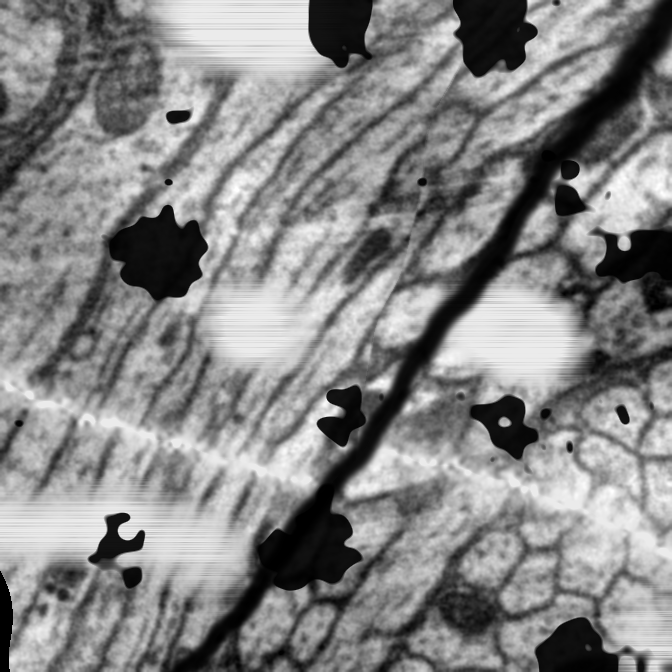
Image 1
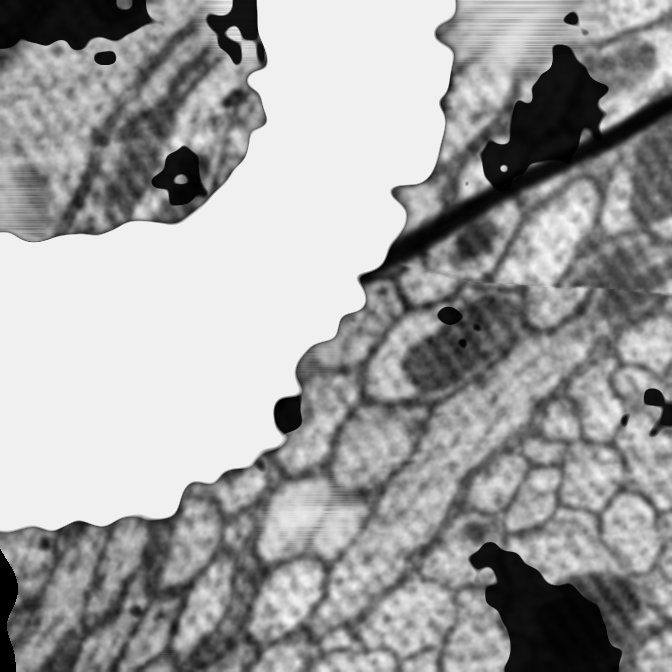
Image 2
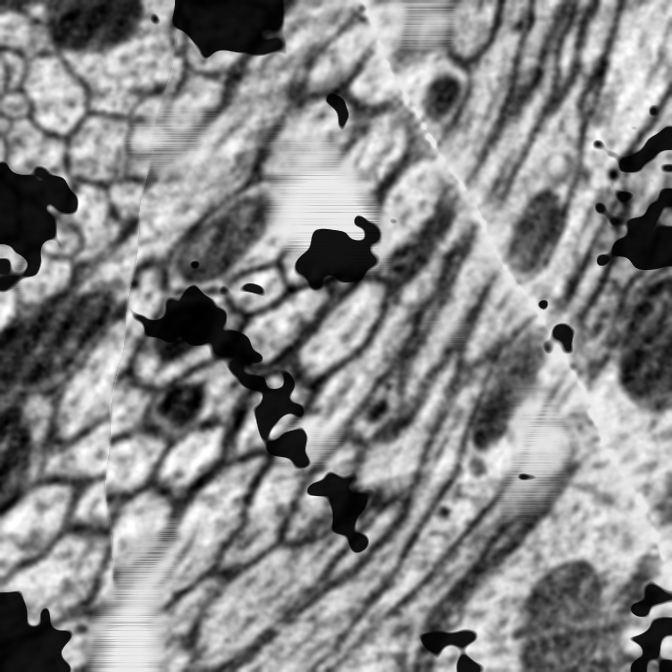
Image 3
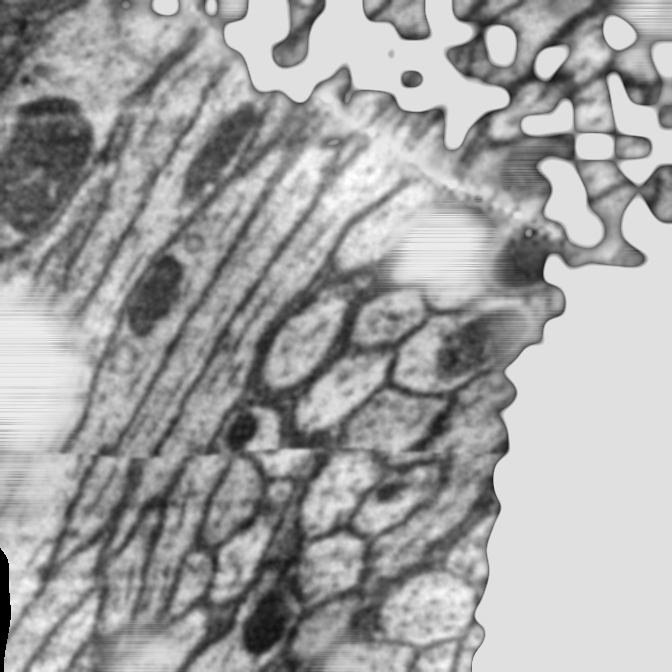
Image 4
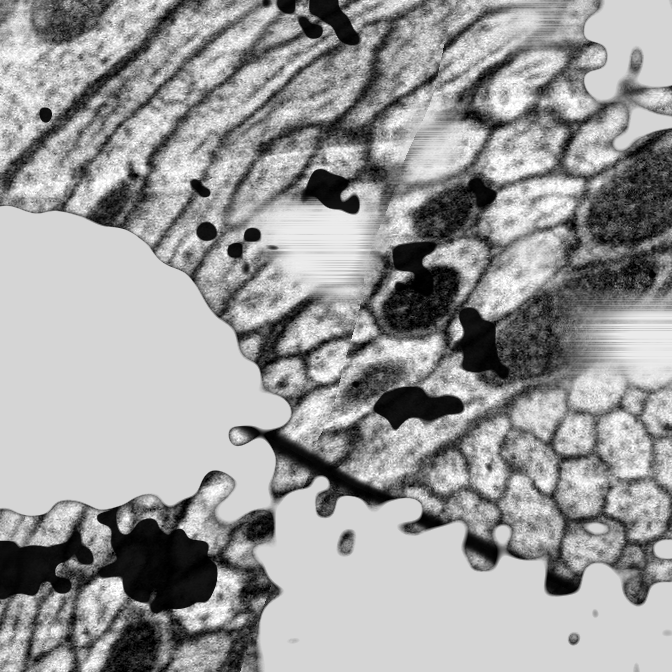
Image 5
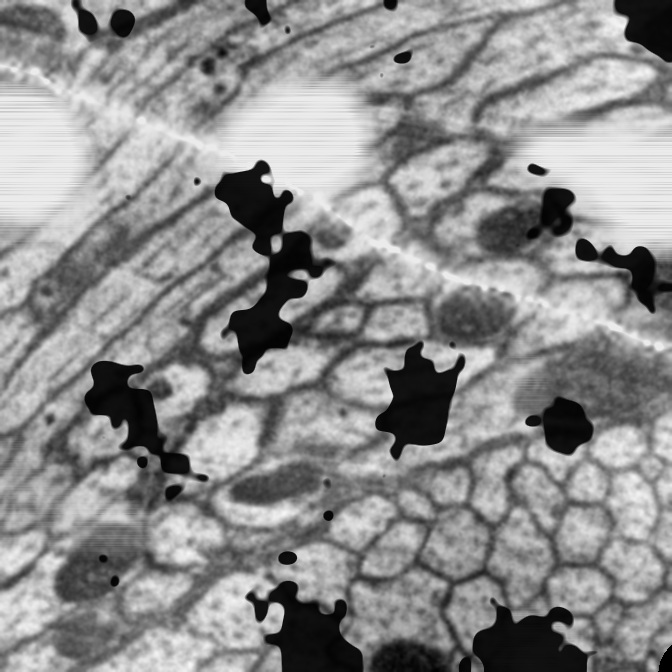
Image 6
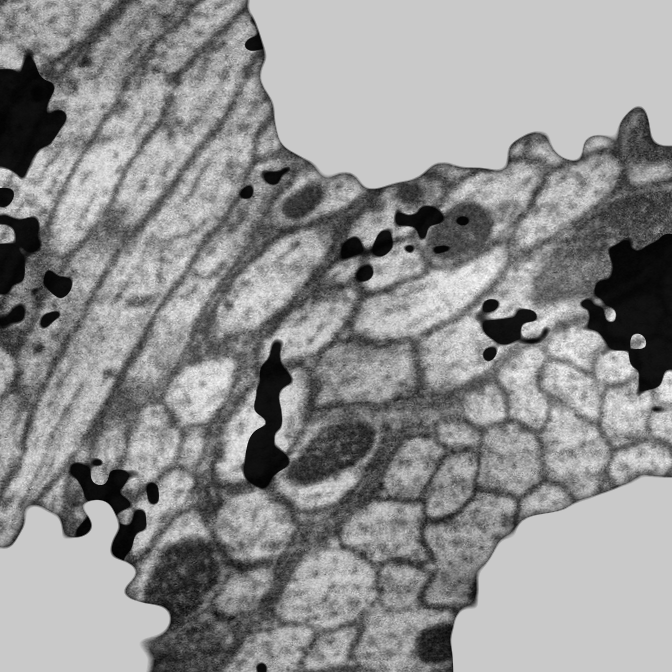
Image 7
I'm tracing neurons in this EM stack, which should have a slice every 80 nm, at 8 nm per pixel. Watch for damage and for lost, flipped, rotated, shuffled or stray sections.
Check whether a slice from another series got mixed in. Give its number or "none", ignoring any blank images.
none

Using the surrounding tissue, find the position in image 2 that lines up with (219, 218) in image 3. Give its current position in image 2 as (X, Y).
(478, 361)

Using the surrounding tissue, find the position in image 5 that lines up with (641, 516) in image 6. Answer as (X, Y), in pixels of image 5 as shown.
(638, 453)

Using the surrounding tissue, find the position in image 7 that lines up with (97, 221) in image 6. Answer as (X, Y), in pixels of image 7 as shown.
(66, 263)

